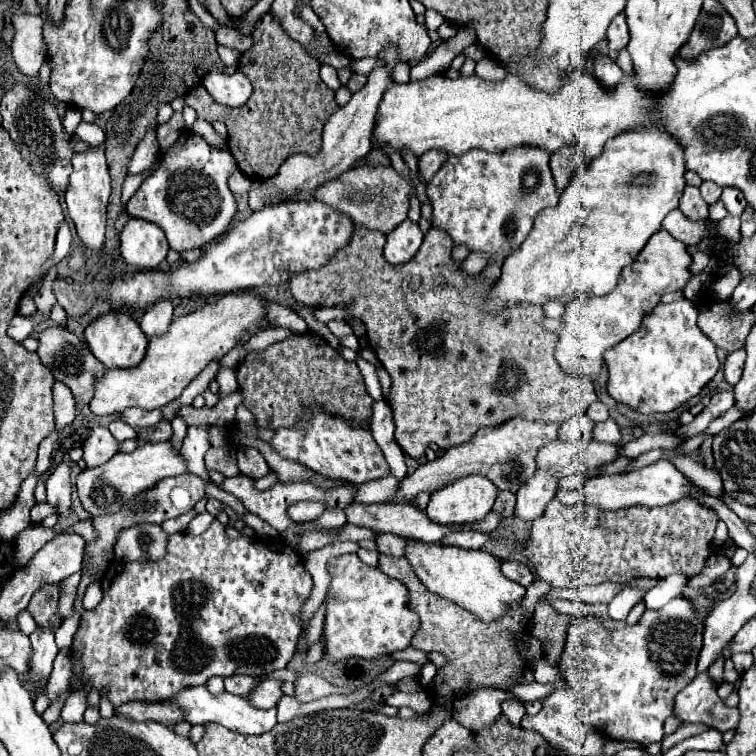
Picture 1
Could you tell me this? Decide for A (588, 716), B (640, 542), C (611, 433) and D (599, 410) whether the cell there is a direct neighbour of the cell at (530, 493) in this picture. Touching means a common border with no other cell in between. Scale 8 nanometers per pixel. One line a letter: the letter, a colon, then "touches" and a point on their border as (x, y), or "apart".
A: apart
B: touches (544, 510)
C: apart
D: apart

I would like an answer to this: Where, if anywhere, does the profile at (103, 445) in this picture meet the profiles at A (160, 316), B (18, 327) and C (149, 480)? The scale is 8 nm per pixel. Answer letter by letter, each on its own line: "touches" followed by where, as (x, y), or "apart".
A: apart
B: apart
C: touches (101, 463)

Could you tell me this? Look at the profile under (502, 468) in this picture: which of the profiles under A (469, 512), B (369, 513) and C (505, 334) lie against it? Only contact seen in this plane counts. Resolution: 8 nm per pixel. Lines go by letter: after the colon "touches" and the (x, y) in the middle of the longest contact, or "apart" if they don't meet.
A: touches (464, 477)
B: touches (400, 503)
C: touches (497, 425)

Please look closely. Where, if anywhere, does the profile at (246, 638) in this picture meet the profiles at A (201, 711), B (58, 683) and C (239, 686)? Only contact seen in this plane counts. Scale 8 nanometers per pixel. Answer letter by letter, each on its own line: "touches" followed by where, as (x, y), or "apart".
A: touches (185, 689)
B: touches (69, 659)
C: touches (242, 674)

